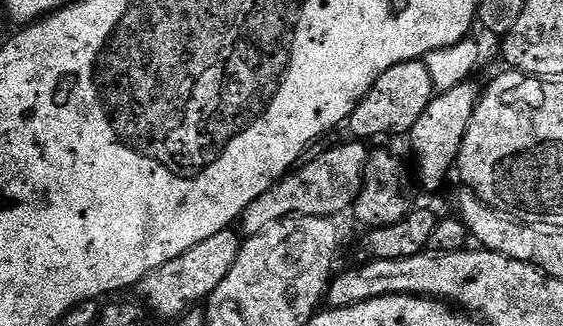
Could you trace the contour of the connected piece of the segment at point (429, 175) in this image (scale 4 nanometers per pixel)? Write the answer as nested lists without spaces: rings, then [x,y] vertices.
[[[473,81],[463,82],[446,92],[434,94],[427,109],[423,109],[423,117],[415,121],[411,132],[413,151],[417,154],[417,171],[427,182],[437,183],[448,171],[456,168],[463,137],[467,133],[467,125],[471,125],[478,98],[479,87]]]

